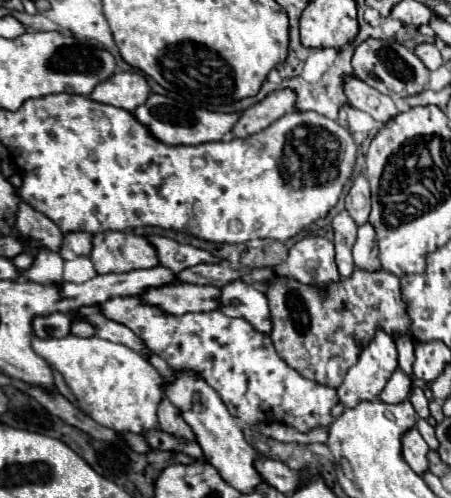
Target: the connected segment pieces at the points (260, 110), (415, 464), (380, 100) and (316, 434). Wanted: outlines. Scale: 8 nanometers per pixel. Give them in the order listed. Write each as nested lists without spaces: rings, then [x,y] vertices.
[[[276,90],[268,94],[262,102],[250,106],[246,112],[242,112],[240,120],[232,128],[234,138],[248,138],[264,128],[268,128],[274,120],[294,110],[296,96],[292,90]]]
[[[412,428],[404,434],[404,438],[402,438],[404,460],[420,476],[424,472],[428,472],[428,450],[430,450],[428,444],[424,442],[424,438],[420,438],[420,432],[416,428]]]
[[[348,78],[344,84],[344,90],[346,90],[350,106],[354,106],[362,112],[368,112],[382,126],[384,126],[384,122],[388,122],[388,118],[396,118],[396,114],[398,114],[398,108],[390,96],[380,94],[378,90],[370,88],[366,82],[362,82],[358,78]]]
[[[328,428],[324,430],[308,430],[308,434],[296,434],[294,438],[296,442],[302,442],[302,444],[326,444],[328,440]]]

